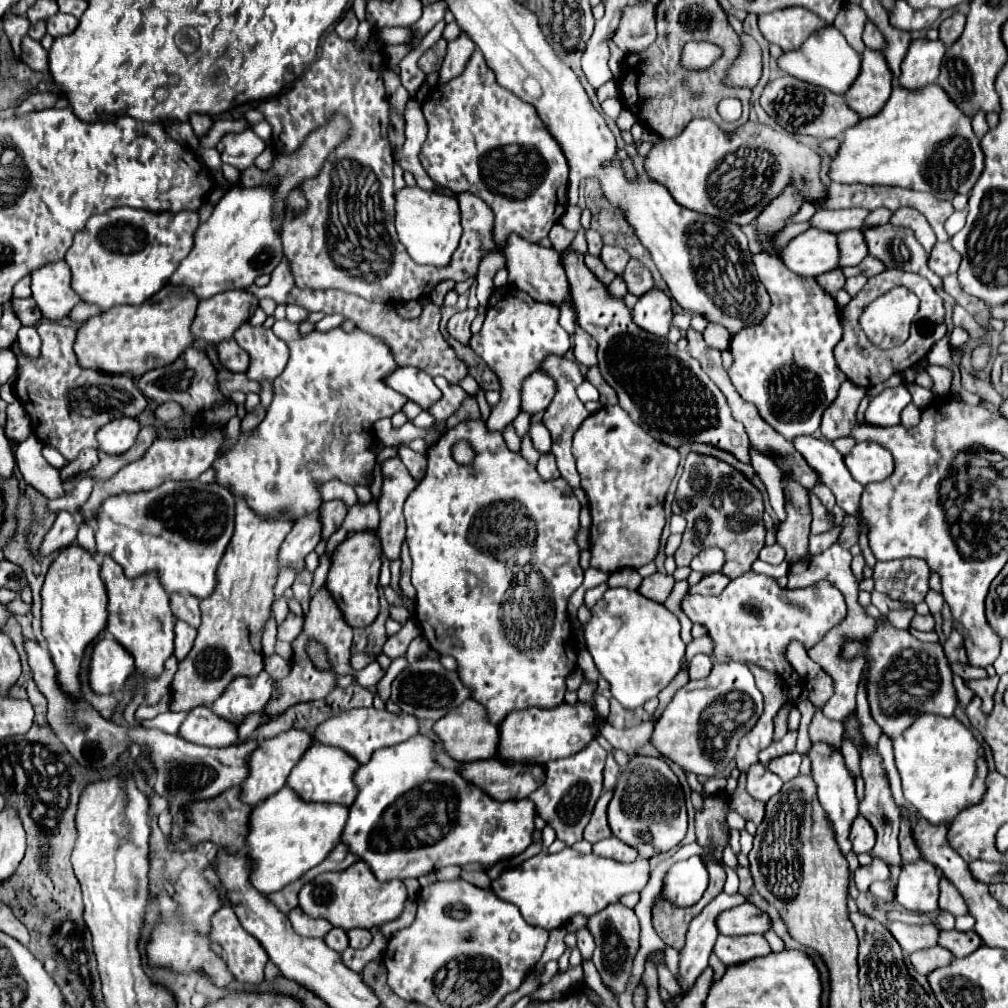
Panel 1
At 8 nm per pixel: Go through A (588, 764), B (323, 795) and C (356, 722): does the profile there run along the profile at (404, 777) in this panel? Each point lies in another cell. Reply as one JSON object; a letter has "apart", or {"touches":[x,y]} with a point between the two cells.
{"A":{"touches":[533,804]},"B":{"touches":[356,785]},"C":{"touches":[389,746]}}

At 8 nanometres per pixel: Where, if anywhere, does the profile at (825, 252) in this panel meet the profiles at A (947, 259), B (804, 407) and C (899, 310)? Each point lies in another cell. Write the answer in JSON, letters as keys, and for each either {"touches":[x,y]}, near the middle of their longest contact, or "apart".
{"A":"apart","B":{"touches":[792,270]},"C":"apart"}

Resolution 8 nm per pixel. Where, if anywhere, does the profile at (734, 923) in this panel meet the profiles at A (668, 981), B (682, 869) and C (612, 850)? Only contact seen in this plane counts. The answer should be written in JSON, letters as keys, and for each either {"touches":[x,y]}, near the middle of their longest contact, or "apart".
{"A":"apart","B":"apart","C":"apart"}

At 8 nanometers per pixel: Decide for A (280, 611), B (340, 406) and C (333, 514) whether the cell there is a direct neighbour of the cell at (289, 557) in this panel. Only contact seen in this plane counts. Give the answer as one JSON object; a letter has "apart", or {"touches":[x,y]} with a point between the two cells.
{"A":"apart","B":{"touches":[305,515]},"C":{"touches":[319,525]}}

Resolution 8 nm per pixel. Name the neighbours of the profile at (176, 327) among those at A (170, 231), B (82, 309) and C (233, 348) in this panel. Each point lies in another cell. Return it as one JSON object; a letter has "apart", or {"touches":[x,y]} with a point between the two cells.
{"A":{"touches":[135,304]},"B":{"touches":[91,317]},"C":"apart"}

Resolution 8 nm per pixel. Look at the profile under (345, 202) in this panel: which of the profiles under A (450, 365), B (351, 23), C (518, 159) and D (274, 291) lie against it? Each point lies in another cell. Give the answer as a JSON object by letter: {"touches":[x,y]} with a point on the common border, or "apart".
{"A":{"touches":[345,292]},"B":{"touches":[339,36]},"C":{"touches":[491,210]},"D":{"touches":[289,271]}}

